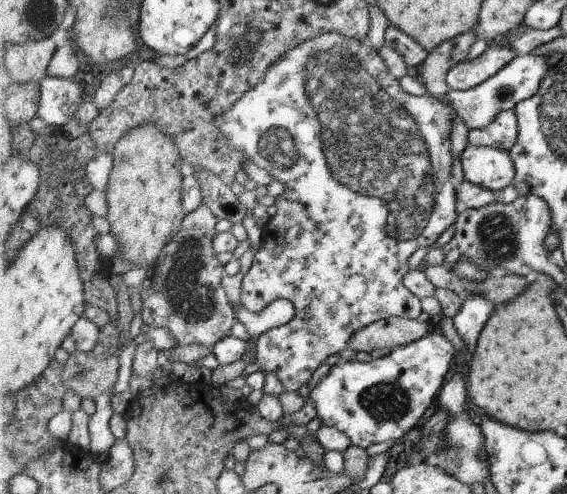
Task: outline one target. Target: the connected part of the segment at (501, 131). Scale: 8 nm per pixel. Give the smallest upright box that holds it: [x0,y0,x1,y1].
[468,109,518,151]

